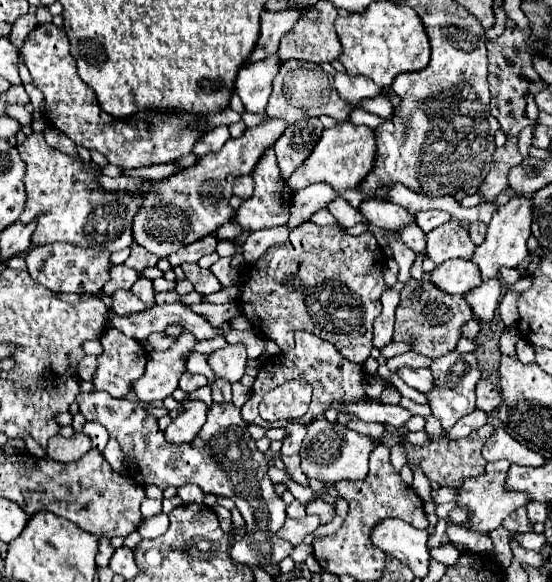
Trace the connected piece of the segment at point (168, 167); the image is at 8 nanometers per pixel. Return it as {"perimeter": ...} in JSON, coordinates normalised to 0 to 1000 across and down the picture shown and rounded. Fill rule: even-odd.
{"perimeter":[[[286,282],[286,285],[254,289],[254,292],[228,292],[232,302],[257,302],[257,306],[272,306],[272,309],[297,309],[322,296],[330,296],[330,289],[322,282]]]}

